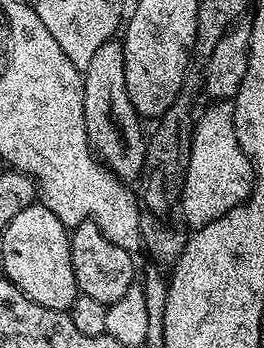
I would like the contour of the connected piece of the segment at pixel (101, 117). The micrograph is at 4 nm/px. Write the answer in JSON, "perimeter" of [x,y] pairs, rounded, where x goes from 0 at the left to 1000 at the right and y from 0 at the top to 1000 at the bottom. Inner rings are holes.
{"perimeter":[[[424,112],[386,124],[383,135],[356,149],[345,175],[326,195],[311,201],[314,259],[322,261],[322,371],[330,376],[330,405],[360,431],[360,448],[424,486],[443,506],[462,509],[470,520],[496,526],[515,506],[523,511],[542,491],[542,460],[557,443],[557,405],[542,371],[534,339],[515,325],[496,276],[481,259],[481,158],[473,129],[462,115]]]}

